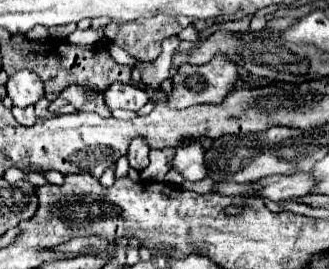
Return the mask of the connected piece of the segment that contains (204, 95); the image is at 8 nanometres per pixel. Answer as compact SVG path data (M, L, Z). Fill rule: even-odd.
M215 57L207 65L181 65L177 74L172 78L172 91L167 96L166 103L169 107L189 107L199 103L219 103L237 83L237 67L229 63L225 57Z

